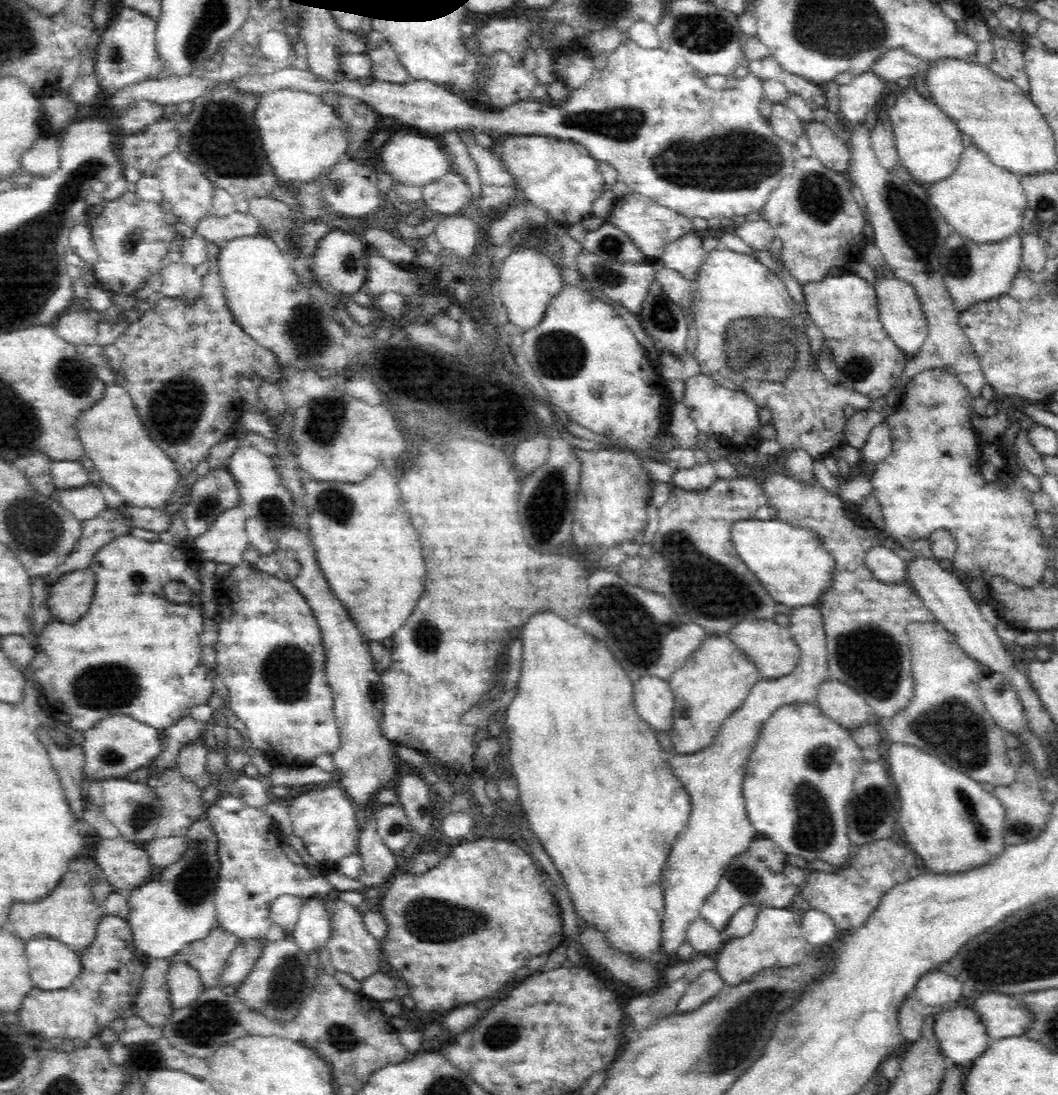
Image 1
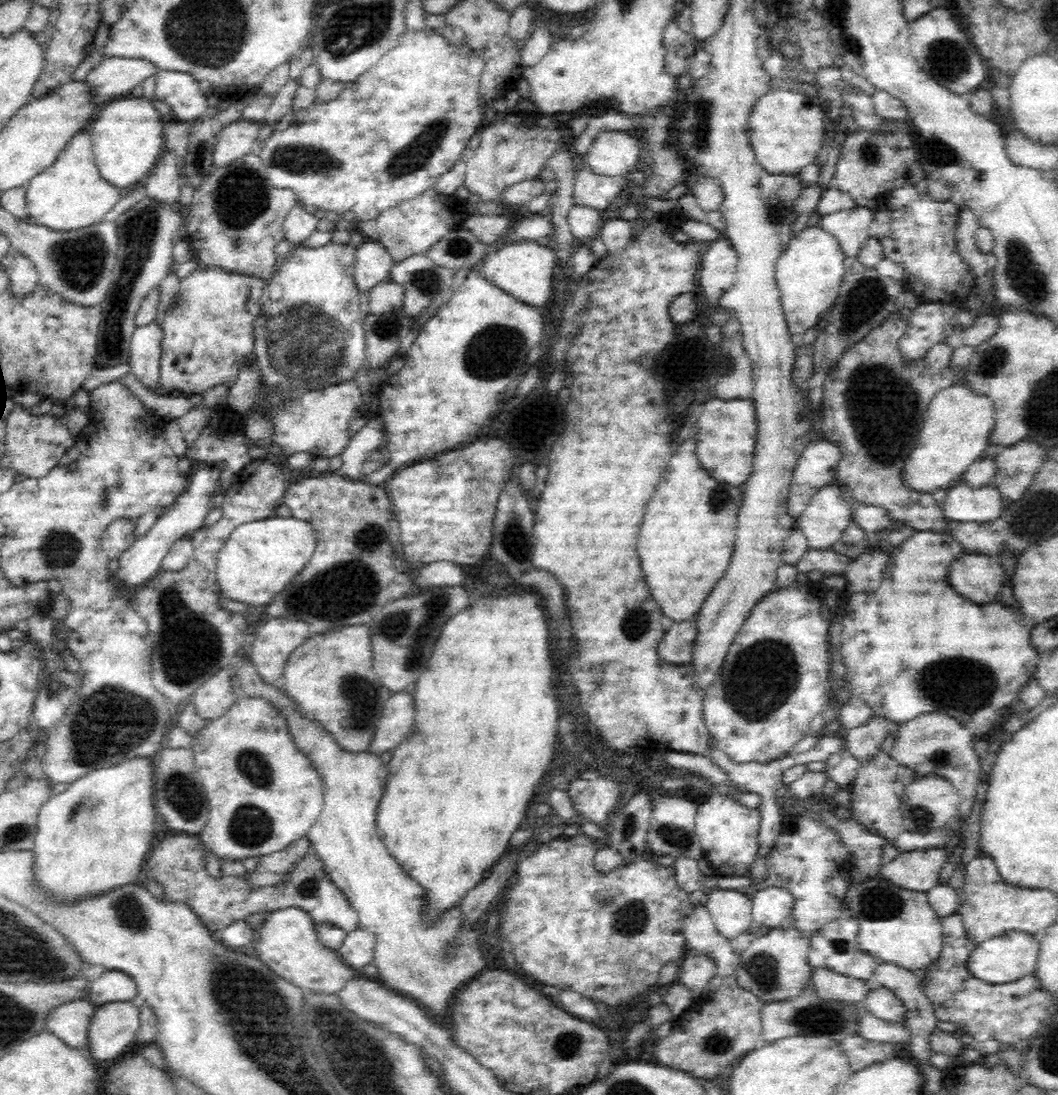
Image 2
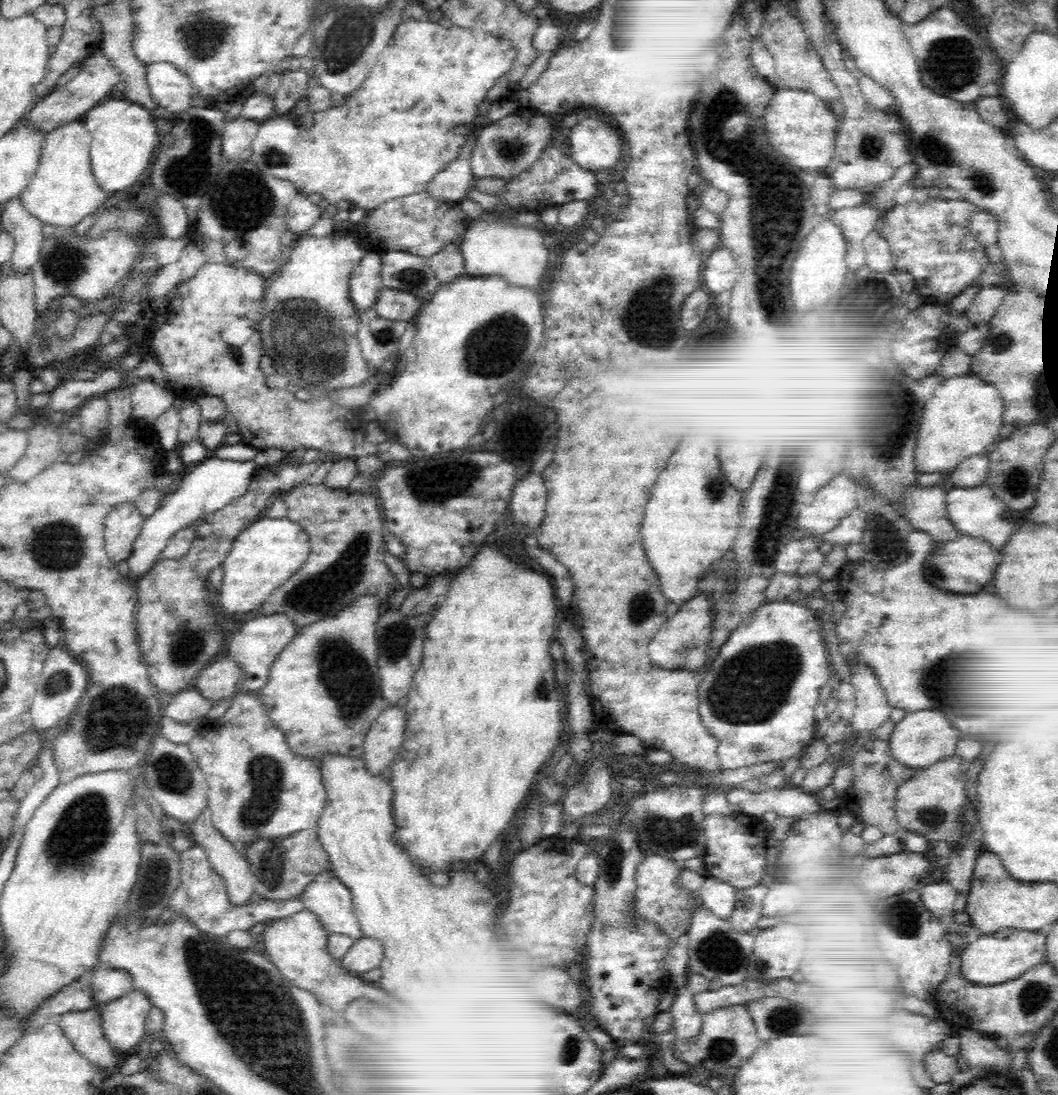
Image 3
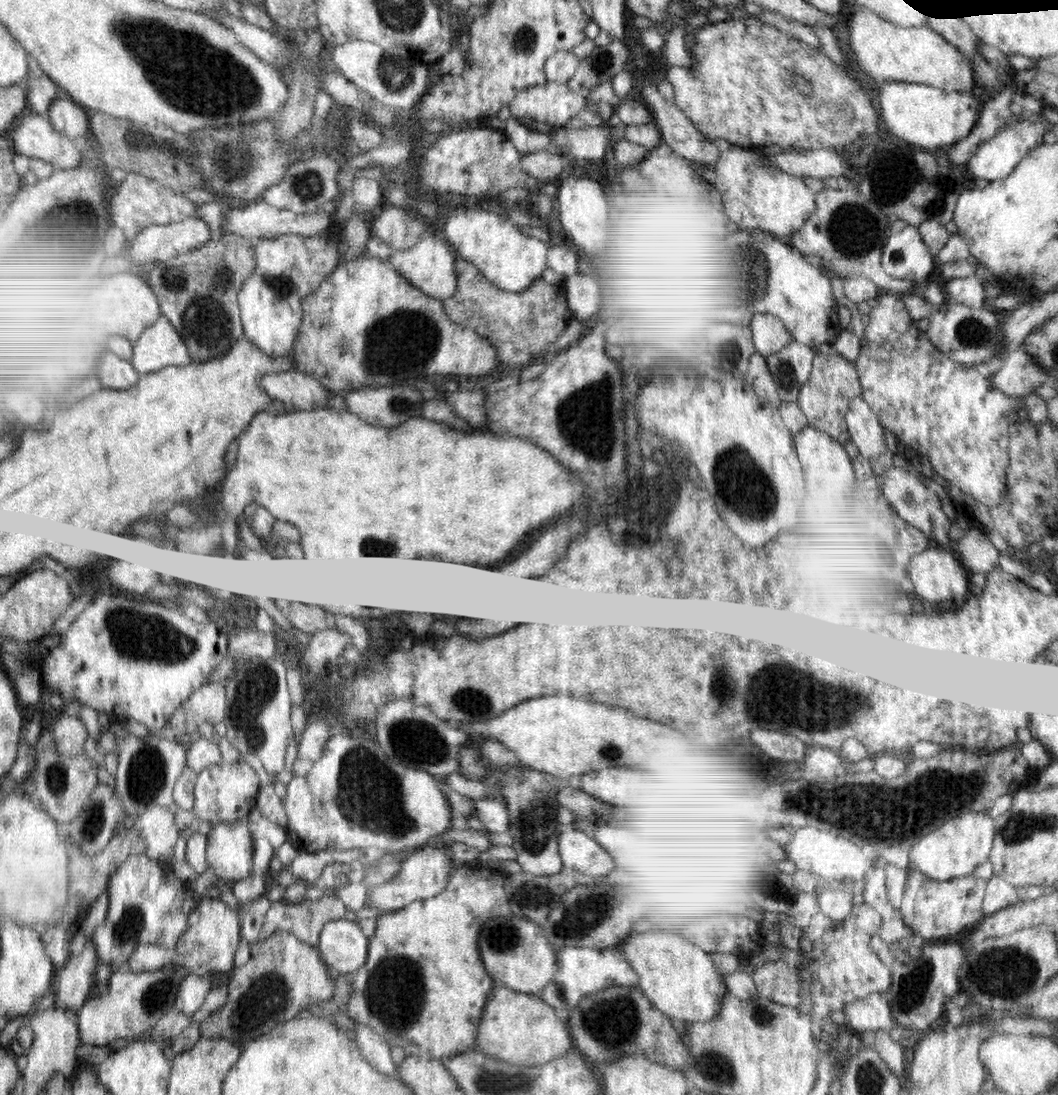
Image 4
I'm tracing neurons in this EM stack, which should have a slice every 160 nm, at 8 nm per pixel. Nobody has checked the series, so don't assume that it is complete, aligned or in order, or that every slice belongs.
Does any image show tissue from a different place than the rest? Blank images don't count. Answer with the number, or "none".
none

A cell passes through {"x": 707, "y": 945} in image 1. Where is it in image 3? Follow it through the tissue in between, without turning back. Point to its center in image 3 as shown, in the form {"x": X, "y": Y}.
{"x": 365, "y": 954}

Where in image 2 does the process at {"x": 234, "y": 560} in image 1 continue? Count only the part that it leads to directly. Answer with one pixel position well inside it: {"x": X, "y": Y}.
{"x": 830, "y": 510}

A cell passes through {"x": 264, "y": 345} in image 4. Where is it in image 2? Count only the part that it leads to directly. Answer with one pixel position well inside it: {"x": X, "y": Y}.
{"x": 262, "y": 793}

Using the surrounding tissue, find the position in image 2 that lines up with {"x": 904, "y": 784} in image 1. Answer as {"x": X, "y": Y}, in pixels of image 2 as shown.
{"x": 153, "y": 784}

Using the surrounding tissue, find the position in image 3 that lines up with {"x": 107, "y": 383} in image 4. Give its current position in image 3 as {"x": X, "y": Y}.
{"x": 379, "y": 972}

